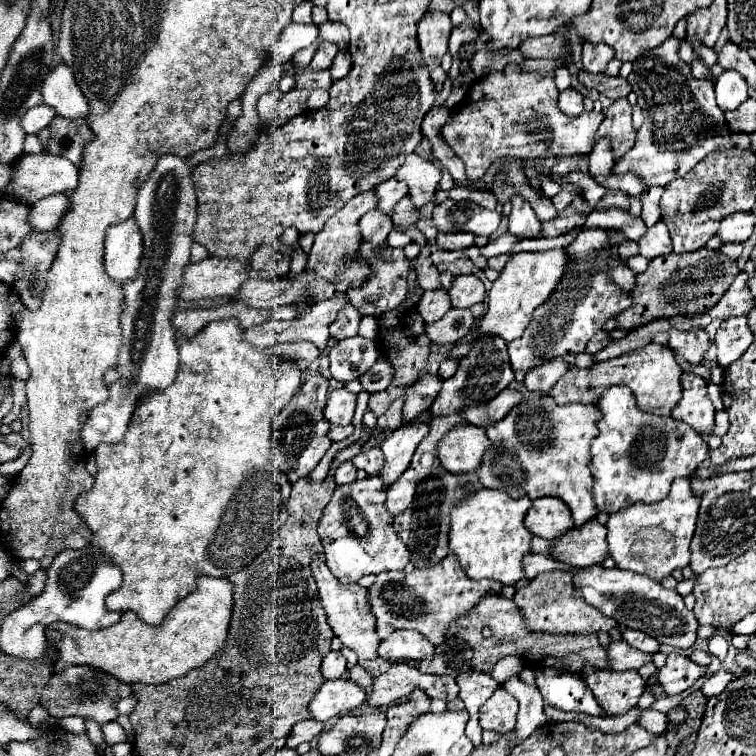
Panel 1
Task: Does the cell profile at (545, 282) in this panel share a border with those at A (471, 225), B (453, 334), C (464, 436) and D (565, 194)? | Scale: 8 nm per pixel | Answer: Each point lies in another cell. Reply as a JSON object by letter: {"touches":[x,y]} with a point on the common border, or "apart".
{"A":"apart","B":{"touches":[461,338]},"C":"apart","D":"apart"}

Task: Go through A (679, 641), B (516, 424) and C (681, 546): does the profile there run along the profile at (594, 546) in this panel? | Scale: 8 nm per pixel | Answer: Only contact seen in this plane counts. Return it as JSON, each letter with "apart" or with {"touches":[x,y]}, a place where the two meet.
{"A":{"touches":[589,566]},"B":{"touches":[584,523]},"C":{"touches":[606,540]}}

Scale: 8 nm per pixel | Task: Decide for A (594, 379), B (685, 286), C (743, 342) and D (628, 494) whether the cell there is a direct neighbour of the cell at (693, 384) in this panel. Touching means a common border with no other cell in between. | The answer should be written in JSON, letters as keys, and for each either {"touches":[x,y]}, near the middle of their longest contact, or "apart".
{"A":{"touches":[681,394]},"B":"apart","C":"apart","D":{"touches":[689,425]}}

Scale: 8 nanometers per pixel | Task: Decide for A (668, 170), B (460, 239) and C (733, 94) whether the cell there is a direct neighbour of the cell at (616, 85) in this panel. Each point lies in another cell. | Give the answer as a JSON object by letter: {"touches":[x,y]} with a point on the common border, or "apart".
{"A":{"touches":[629,84]},"B":"apart","C":"apart"}

